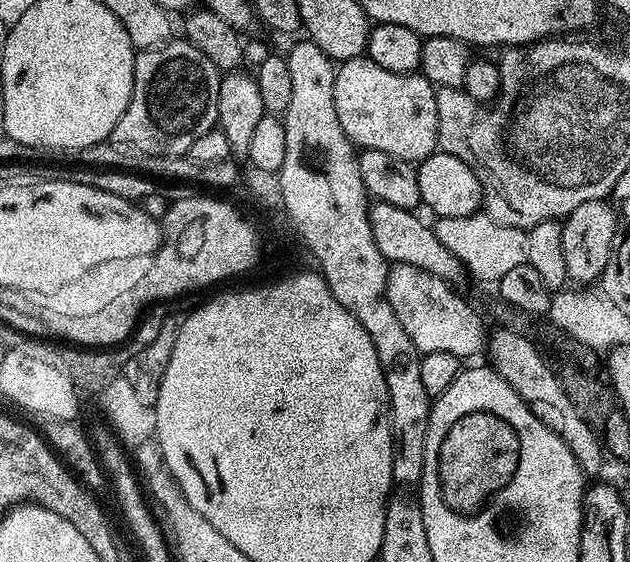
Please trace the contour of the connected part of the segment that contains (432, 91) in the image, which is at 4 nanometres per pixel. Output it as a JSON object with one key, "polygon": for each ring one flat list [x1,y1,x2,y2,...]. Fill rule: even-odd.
{"polygon":[[363,56,345,60,335,70,337,122,356,149,381,150,393,158,418,162,436,151,439,143,436,91,436,85,422,74,393,74]]}

